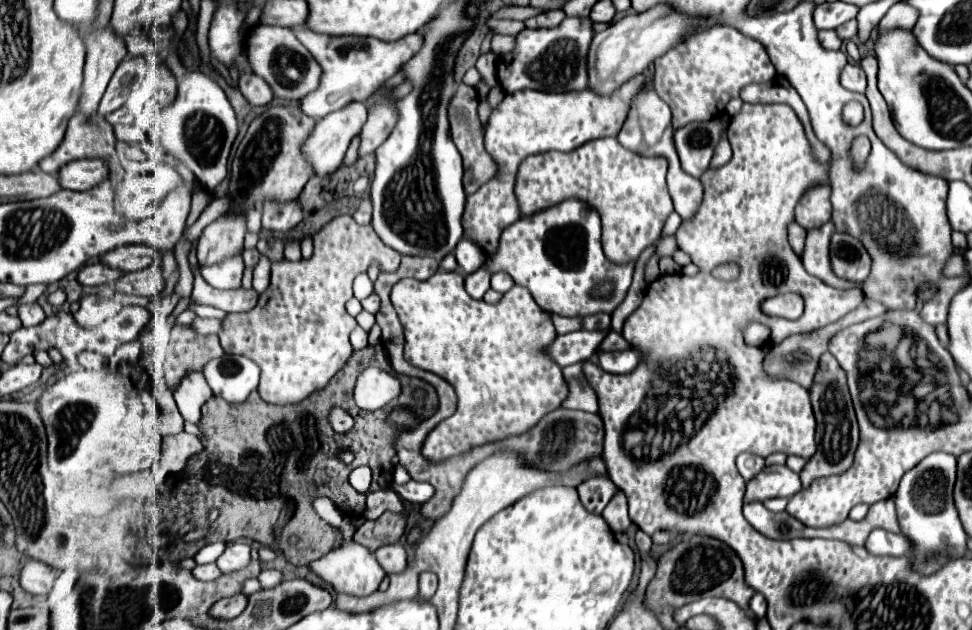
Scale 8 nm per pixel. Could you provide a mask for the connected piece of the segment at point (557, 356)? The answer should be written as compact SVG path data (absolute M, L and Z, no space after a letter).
M578 330L578 332L570 332L564 336L558 336L554 340L554 344L548 348L550 356L564 368L576 362L584 362L590 360L598 346L602 344L604 336L608 336L610 330Z

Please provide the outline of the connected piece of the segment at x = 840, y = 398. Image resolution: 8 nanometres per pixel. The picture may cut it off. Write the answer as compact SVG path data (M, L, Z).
M826 352L820 358L820 366L818 366L814 384L810 388L810 396L812 396L814 416L816 416L816 422L818 422L818 428L816 428L818 450L808 460L804 470L800 472L804 488L810 488L810 484L816 478L826 478L826 476L846 472L854 462L854 452L856 452L856 446L858 446L858 422L856 422L852 400L850 400L850 394L848 394L846 374L830 352Z

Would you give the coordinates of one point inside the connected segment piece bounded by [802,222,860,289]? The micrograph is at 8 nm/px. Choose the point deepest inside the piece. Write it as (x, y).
(816, 257)

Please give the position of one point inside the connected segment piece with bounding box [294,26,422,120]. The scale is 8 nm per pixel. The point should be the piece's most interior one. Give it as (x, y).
(353, 67)

